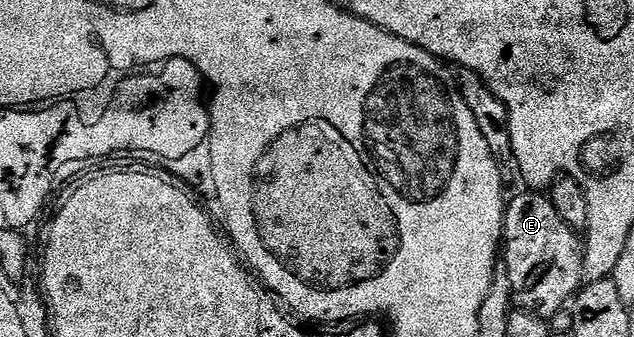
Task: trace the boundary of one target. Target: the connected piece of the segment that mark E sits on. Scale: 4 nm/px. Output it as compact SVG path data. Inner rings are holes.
M522 191L515 198L508 200L505 205L505 212L503 215L503 240L501 245L501 261L507 267L507 274L509 275L509 287L511 288L511 303L516 310L524 313L531 313L535 317L542 317L544 319L551 319L551 316L558 311L559 308L566 306L568 302L574 298L577 290L581 285L581 278L583 276L583 247L581 244L581 237L576 230L569 227L569 223L565 223L565 219L561 219L561 215L557 215L557 207L553 207L550 196L544 195L539 191Z

